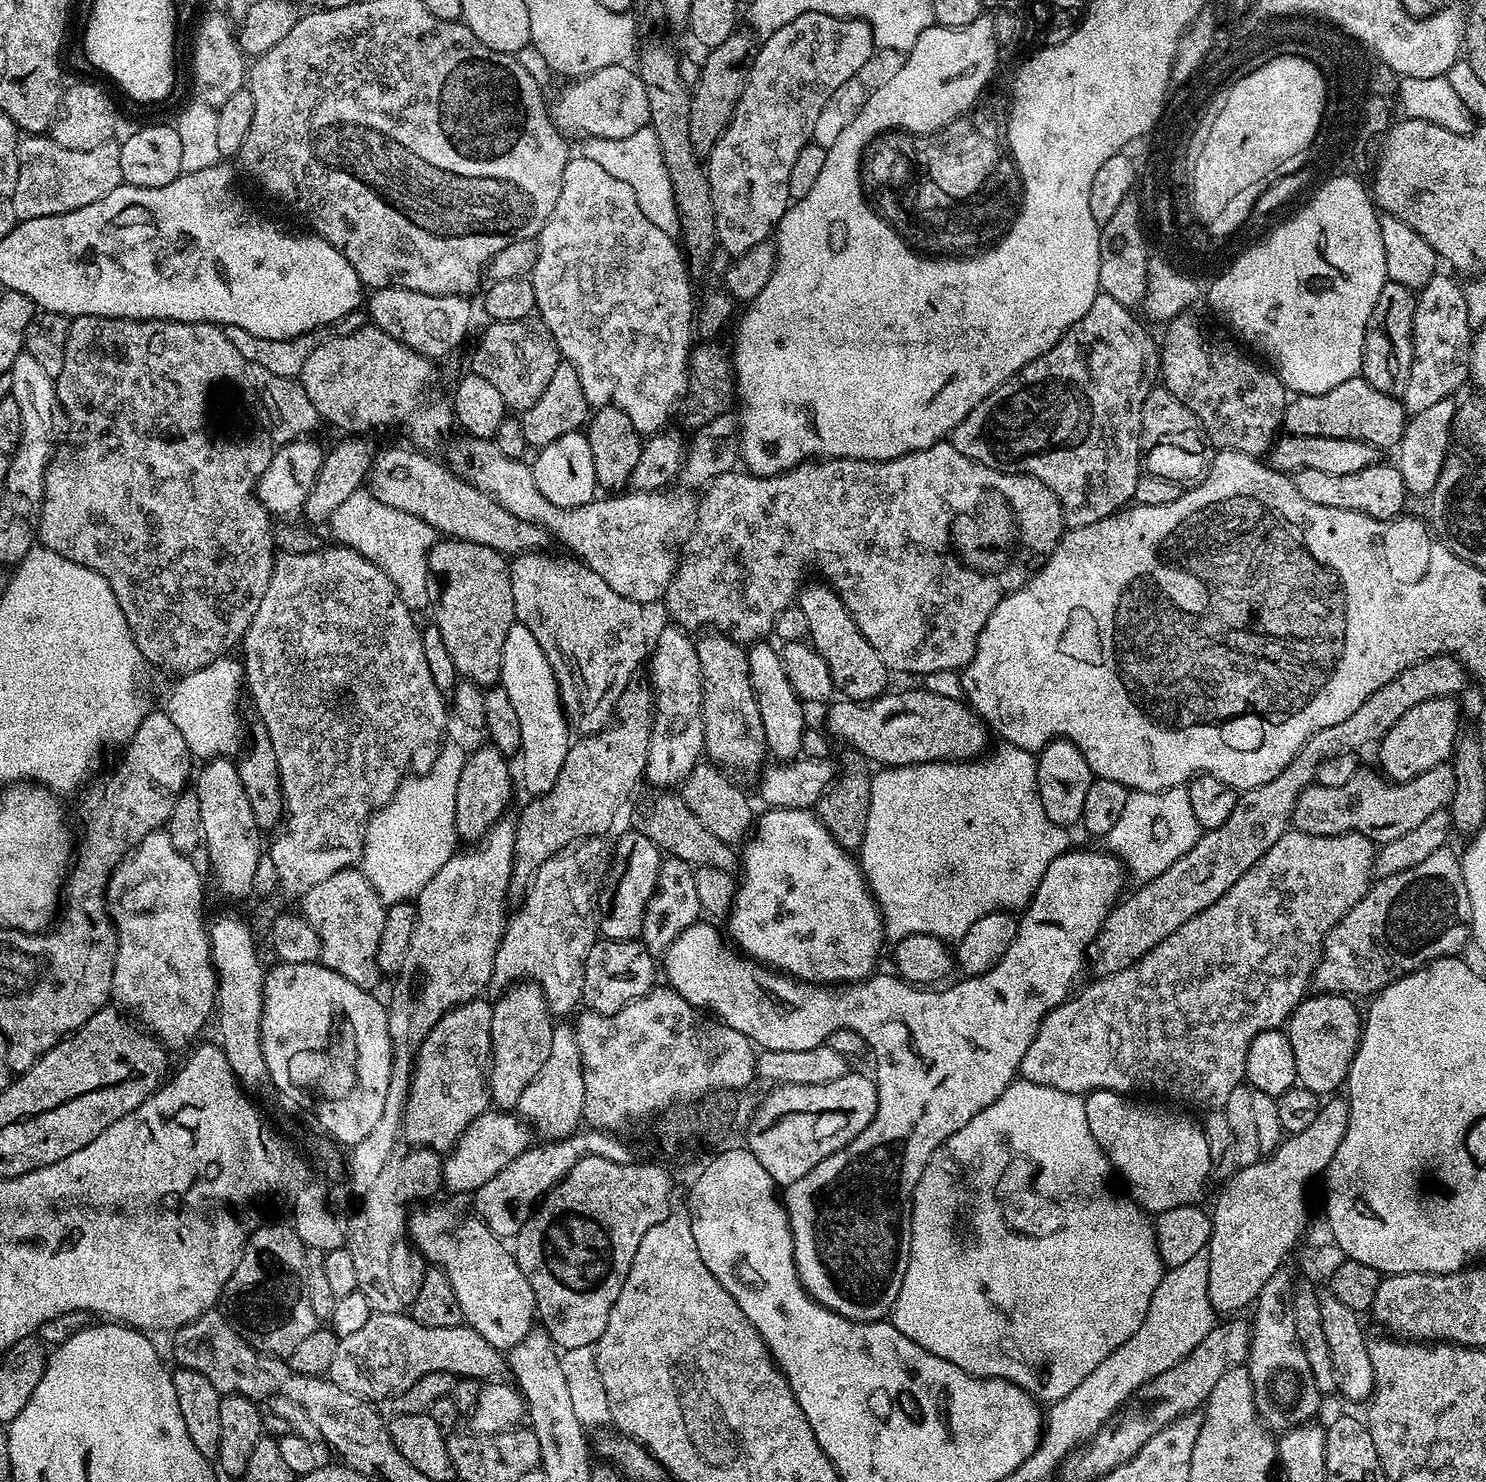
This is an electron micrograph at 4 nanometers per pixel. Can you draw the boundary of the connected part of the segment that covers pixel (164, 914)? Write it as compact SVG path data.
M157 830L139 840L108 881L109 893L120 892L110 908L120 938L114 972L115 995L129 1004L127 1007L147 1031L172 1050L186 1047L218 1004L218 977L212 962L210 928L206 920L204 924L204 880L192 865L192 859L174 846L167 830Z

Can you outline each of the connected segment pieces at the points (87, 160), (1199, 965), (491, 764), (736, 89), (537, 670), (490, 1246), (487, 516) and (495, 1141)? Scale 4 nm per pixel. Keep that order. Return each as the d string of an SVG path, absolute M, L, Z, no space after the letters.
M28 134L20 141L18 186L10 197L17 221L66 214L98 198L106 198L122 182L120 144L109 142L94 150L66 150L44 134Z
M1289 830L1266 850L1266 854L1218 902L1214 902L1206 910L1202 910L1194 918L1190 918L1174 934L1170 934L1154 950L1139 956L1130 966L1112 976L1101 976L1093 979L1092 985L1081 996L1073 995L1059 1004L1050 1014L1044 1016L1036 1036L1030 1042L1030 1048L1020 1063L1019 1075L1038 1086L1050 1086L1054 1090L1087 1094L1098 1090L1110 1090L1125 1094L1144 1094L1153 1092L1156 1096L1165 1096L1168 1100L1177 1100L1188 1108L1204 1108L1203 1110L1223 1109L1226 1098L1230 1098L1234 1086L1245 1083L1246 1054L1250 1042L1258 1034L1271 1028L1280 1028L1287 1021L1300 1001L1305 999L1310 988L1312 974L1316 970L1316 961L1320 958L1320 950L1324 946L1326 934L1348 911L1368 892L1373 879L1372 860L1376 856L1377 845L1370 838L1357 832L1343 832L1340 836L1311 836L1305 832Z
M491 746L476 748L467 753L462 766L462 778L458 778L458 798L454 798L456 815L456 834L461 841L478 842L500 820L505 819L508 803L512 800L512 772L508 769L509 761L503 752Z
M734 31L730 38L726 38L726 42L711 49L707 53L708 57L703 57L700 77L690 92L690 146L696 151L697 157L707 157L732 121L732 115L748 81L749 61L754 55L752 40L754 41L754 36L751 31Z
M512 624L510 634L506 634L500 684L506 694L510 694L510 702L514 702L514 710L518 713L518 722L522 722L520 752L524 756L524 784L532 794L550 790L568 753L570 721L560 700L560 687L556 684L554 670L538 644L538 638L530 634L525 624Z
M440 1200L437 1204L424 1204L421 1208L411 1209L408 1231L415 1245L417 1242L420 1246L418 1250L425 1261L432 1263L433 1260L436 1263L433 1265L444 1267L465 1309L469 1313L476 1312L477 1318L480 1319L478 1321L480 1332L496 1347L511 1350L533 1331L532 1319L536 1316L538 1297L527 1274L521 1270L519 1262L516 1261L515 1251L509 1245L507 1248L504 1245L507 1243L497 1236L492 1231L492 1227L484 1223L479 1216L471 1211L468 1212L463 1212L458 1205L451 1204L448 1200Z
M388 448L385 452L377 451L373 455L370 490L382 502L393 504L403 512L422 518L445 537L478 542L482 546L491 546L496 552L531 552L550 540L549 533L541 525L519 520L517 516L510 514L510 510L494 502L490 494L478 490L467 480L461 480L450 470L443 472L428 457L431 455L415 451L411 452L408 448Z
M489 1110L474 1118L474 1122L470 1122L470 1126L456 1137L450 1148L452 1153L443 1157L446 1188L452 1192L475 1193L476 1189L494 1178L502 1166L514 1162L518 1154L528 1149L533 1143L531 1135L533 1133L526 1127L525 1121L508 1110Z

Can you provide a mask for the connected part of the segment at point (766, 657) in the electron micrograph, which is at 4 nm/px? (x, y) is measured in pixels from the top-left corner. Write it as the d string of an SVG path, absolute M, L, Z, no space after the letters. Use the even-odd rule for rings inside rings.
M768 642L753 643L747 649L747 654L750 682L754 686L758 710L762 714L762 730L766 730L769 753L780 762L797 759L801 755L802 734L806 727L805 705L790 686L790 678L786 678L784 657L777 649L775 652Z

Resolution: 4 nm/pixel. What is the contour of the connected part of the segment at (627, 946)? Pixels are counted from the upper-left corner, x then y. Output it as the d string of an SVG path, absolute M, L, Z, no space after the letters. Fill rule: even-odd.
M600 938L589 948L587 956L584 957L584 996L586 997L587 1007L595 1012L606 1012L614 1014L622 1010L630 1001L636 1000L639 996L648 995L648 991L653 988L654 981L658 976L658 964L654 961L653 953L649 952L647 944L639 939L635 940L611 940Z

